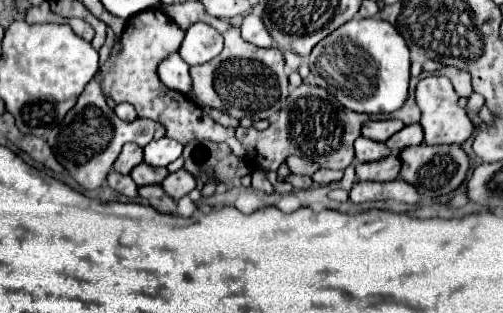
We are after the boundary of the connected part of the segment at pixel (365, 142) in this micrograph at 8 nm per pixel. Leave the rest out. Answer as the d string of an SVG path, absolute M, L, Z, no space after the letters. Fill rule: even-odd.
M359 136L355 140L355 158L359 162L377 162L389 154L391 154L391 150L383 142L373 142L363 136Z

